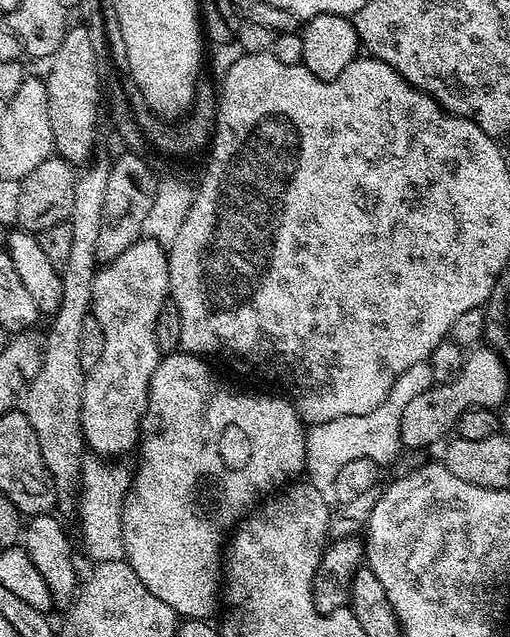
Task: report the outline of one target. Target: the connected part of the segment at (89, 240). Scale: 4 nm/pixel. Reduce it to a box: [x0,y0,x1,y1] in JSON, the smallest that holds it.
[22,160,110,499]

